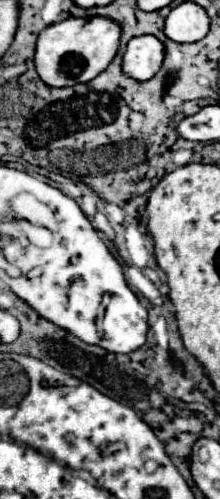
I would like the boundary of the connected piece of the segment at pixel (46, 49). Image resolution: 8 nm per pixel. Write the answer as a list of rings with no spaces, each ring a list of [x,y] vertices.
[[[105,16],[93,18],[67,18],[63,22],[47,26],[37,38],[35,64],[41,80],[49,86],[63,88],[91,82],[99,76],[115,58],[121,42],[119,22]]]

